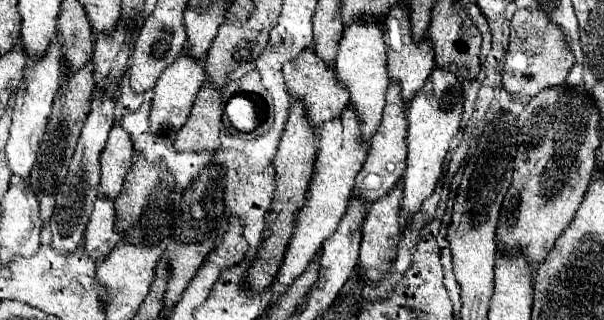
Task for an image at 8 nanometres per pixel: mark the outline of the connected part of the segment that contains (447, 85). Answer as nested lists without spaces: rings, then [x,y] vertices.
[[[456,65],[434,67],[424,87],[414,95],[408,107],[408,157],[402,175],[404,183],[402,215],[406,217],[406,221],[410,221],[414,213],[420,209],[422,201],[432,195],[438,177],[442,173],[442,159],[446,157],[450,141],[456,137],[460,129],[462,111],[464,111],[464,81],[458,77]]]

